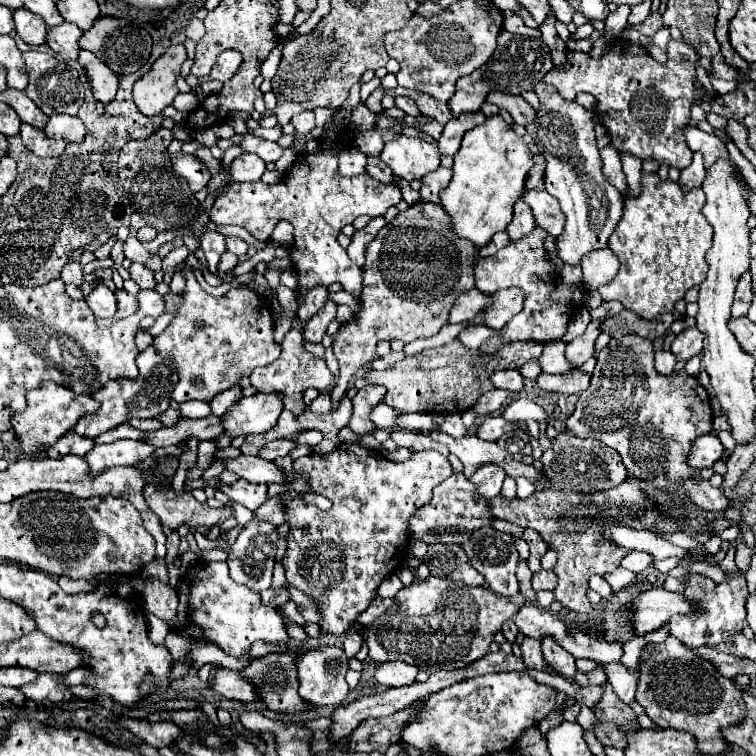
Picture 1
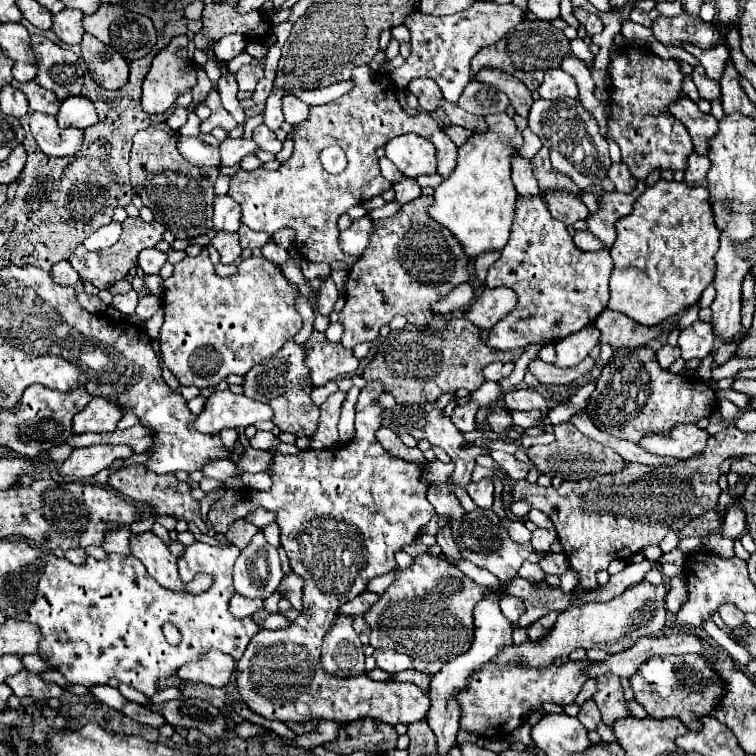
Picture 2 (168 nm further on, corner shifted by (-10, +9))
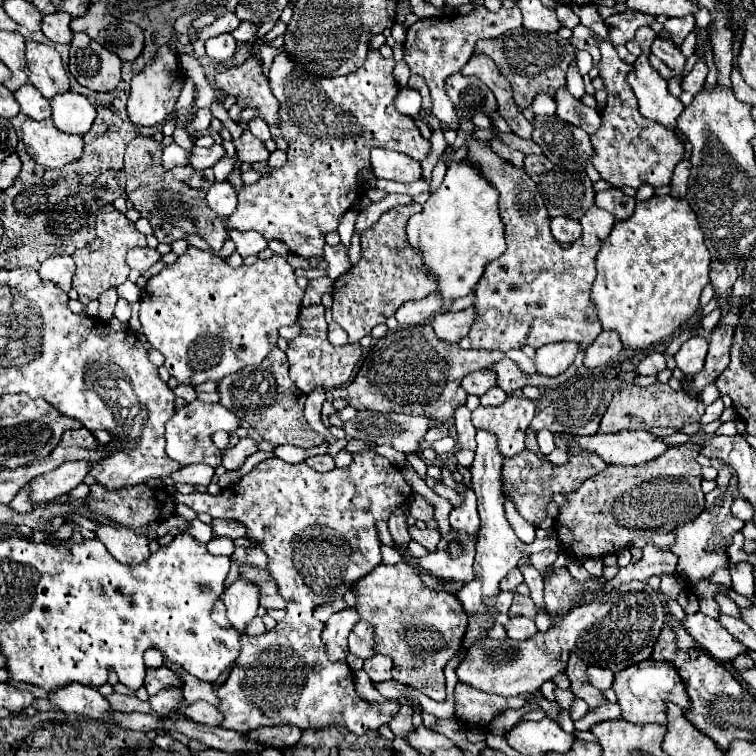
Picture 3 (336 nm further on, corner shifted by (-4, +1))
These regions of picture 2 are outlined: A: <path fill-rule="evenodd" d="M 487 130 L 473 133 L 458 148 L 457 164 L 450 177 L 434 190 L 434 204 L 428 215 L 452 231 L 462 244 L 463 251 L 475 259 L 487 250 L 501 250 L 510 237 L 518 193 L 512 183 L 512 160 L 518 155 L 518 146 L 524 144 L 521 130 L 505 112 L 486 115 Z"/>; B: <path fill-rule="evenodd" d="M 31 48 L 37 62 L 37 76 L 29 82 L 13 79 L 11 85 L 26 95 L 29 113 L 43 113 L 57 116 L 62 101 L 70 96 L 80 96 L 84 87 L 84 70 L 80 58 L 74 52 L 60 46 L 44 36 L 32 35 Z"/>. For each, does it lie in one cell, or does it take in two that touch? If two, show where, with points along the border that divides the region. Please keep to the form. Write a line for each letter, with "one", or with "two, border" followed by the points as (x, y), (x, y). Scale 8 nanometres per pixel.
A: one
B: two, border (34, 80), (42, 87), (49, 89), (60, 103)

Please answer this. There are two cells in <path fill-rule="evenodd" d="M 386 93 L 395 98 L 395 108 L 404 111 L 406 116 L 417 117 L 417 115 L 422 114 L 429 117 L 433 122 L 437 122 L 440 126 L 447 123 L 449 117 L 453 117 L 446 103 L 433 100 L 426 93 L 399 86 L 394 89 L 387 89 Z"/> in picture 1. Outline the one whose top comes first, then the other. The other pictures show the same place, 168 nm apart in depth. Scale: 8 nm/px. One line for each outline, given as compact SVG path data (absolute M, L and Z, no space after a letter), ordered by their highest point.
M396 86L394 89L387 89L386 93L394 98L398 96L411 97L416 102L420 113L429 117L433 122L437 122L440 126L447 123L449 117L453 117L446 103L433 100L426 93L416 92L413 89L405 89L399 86Z
M398 96L395 97L395 103L396 107L398 109L401 109L406 113L406 116L409 115L410 117L417 117L417 115L420 115L420 110L418 109L418 106L416 105L416 102L414 99L408 96Z

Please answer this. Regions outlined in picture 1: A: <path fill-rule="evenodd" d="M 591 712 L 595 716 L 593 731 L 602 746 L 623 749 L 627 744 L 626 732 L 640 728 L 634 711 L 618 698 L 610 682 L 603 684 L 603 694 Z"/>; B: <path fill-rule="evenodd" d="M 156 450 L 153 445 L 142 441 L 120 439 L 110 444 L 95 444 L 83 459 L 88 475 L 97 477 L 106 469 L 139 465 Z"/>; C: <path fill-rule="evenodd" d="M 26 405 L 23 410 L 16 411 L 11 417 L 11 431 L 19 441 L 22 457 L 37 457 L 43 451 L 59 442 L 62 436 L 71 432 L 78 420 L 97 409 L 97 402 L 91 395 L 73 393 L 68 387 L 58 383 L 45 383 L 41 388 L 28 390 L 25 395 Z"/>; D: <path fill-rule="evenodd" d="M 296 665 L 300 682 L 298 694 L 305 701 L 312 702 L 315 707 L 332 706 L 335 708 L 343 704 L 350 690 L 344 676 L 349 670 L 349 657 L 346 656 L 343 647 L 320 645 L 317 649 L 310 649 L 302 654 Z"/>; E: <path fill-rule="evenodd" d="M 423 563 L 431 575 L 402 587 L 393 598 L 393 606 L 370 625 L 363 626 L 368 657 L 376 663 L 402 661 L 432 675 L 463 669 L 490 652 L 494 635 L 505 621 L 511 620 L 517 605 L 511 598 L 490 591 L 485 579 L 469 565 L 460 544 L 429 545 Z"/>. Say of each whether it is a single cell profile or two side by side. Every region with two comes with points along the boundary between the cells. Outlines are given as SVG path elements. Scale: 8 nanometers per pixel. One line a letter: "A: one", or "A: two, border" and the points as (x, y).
A: one
B: one
C: one
D: one
E: two, border (431, 574), (441, 578), (451, 578), (468, 585), (484, 586)

